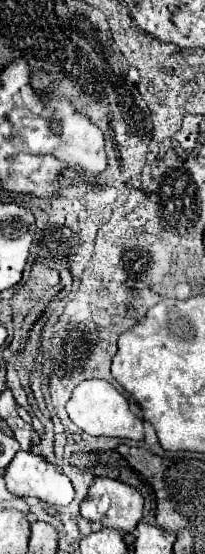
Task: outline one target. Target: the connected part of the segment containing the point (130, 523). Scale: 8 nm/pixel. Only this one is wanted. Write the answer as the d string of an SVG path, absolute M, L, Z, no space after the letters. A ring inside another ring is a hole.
M95 478L93 484L89 486L87 498L81 502L81 516L91 522L99 520L103 526L113 528L113 530L133 532L143 516L143 496L135 488L131 488L119 480Z

